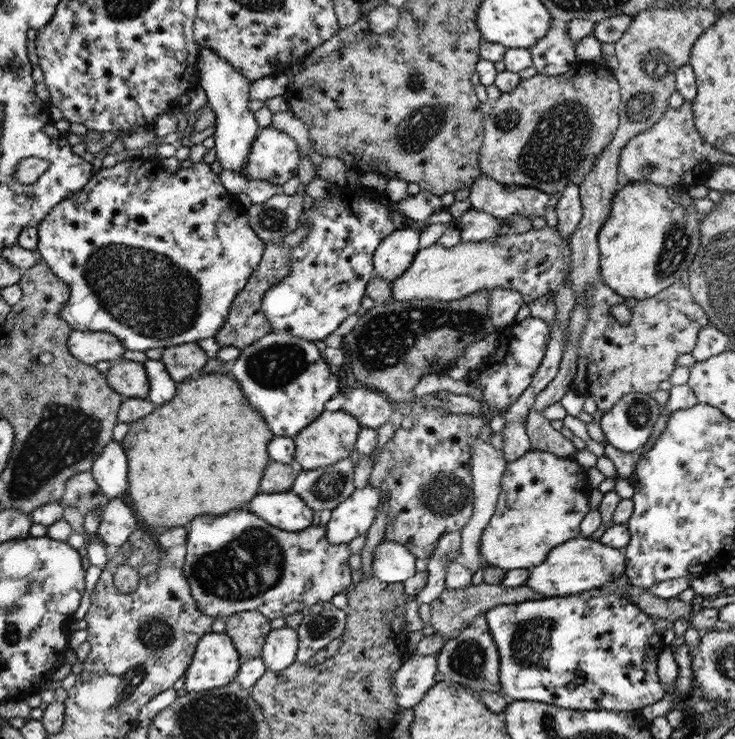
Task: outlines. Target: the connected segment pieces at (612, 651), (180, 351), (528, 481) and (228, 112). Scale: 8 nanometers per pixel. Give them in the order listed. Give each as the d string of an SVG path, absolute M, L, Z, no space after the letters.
M622 573L611 584L565 598L544 597L502 604L485 614L500 656L500 686L509 701L528 700L556 704L560 708L641 710L664 698L658 679L658 656L667 644L656 630L652 617L643 612L628 595L630 579Z
M186 343L165 348L160 360L170 378L179 383L197 376L208 356L198 343Z
M538 450L526 452L515 462L506 465L495 514L489 520L480 540L480 554L489 565L506 571L542 564L552 548L581 536L582 519L591 512L589 497L592 491L587 470L578 465L574 458L559 457L554 453Z
M202 48L199 50L199 61L196 63L198 78L195 84L201 85L204 89L207 102L214 109L216 114L216 123L214 130L216 158L226 170L237 172L246 178L242 173L244 166L248 164L248 154L256 136L261 132L256 118L248 108L249 91L252 82L244 78L241 72L234 70L230 64L227 64L220 56L217 56L212 50Z

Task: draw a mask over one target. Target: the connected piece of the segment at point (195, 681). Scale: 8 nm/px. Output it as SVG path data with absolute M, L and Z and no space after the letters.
M212 631L201 636L184 674L187 692L202 692L230 684L241 663L237 648L225 632Z

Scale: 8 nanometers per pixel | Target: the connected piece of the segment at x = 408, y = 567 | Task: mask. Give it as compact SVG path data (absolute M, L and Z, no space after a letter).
M383 540L374 549L372 575L385 583L403 583L416 573L416 557L398 542Z

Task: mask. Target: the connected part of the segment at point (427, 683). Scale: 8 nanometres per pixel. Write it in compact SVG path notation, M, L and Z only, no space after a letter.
M413 654L392 677L392 689L400 708L414 708L437 681L437 654Z

